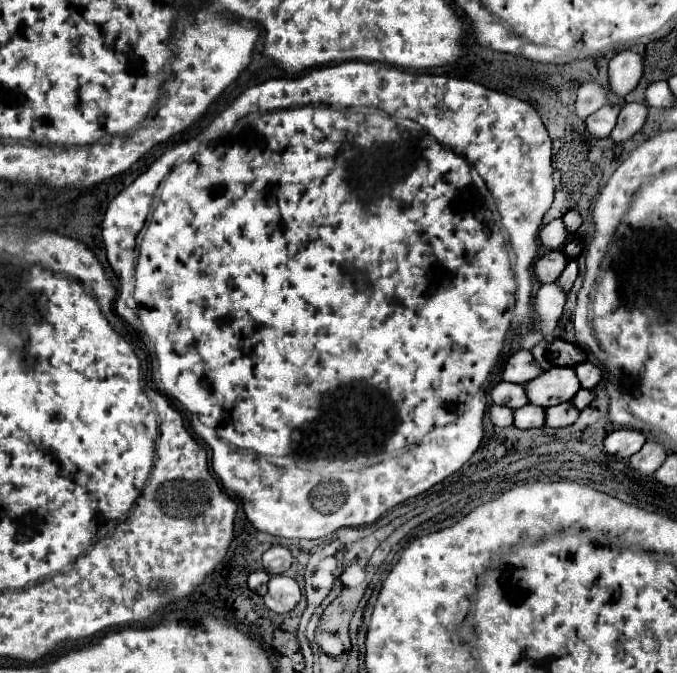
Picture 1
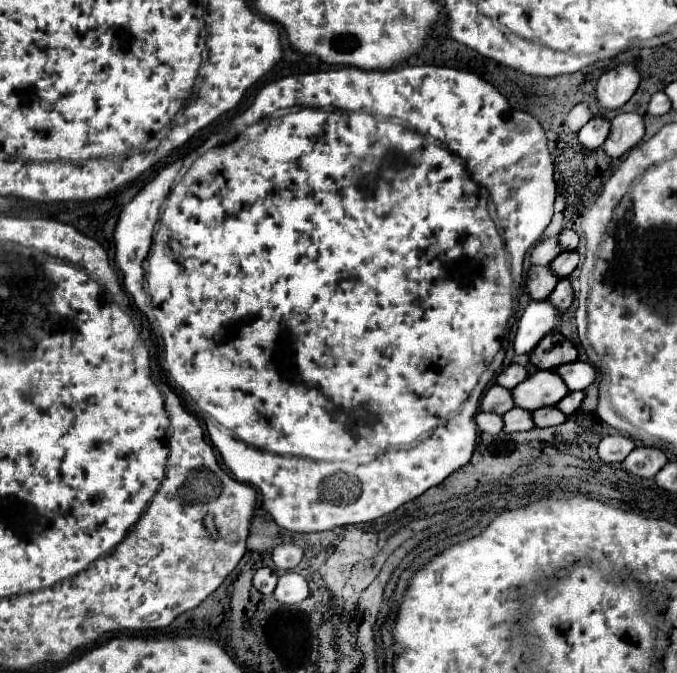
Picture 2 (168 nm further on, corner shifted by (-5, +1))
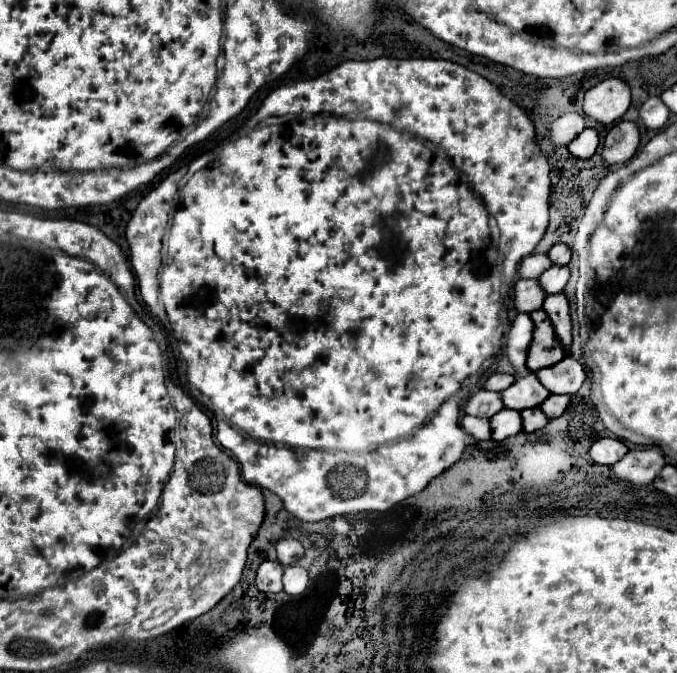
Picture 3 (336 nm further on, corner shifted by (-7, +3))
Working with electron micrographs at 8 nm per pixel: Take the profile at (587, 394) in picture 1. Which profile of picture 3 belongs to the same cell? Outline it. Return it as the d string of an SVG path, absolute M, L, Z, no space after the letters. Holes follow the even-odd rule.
M552 394L552 398L546 398L540 408L542 408L542 412L544 412L548 418L558 418L558 416L564 414L564 410L568 408L568 402L570 402L570 396Z

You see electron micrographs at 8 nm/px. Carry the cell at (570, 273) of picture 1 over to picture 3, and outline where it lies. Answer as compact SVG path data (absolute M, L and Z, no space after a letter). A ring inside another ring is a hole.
M558 292L558 294L546 296L542 308L550 316L550 320L554 324L554 330L556 330L556 336L558 336L558 340L562 342L562 346L568 352L570 342L572 342L572 324L570 324L570 310L568 310L566 294Z

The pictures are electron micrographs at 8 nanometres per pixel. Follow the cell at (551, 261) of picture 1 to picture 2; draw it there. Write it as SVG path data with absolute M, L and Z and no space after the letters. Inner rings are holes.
M532 266L526 276L526 290L530 300L546 300L552 294L556 282L558 278L550 272L548 266Z

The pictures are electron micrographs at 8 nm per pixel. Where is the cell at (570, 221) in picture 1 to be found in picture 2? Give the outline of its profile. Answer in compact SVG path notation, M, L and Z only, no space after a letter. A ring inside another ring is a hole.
M562 230L558 236L558 244L562 246L564 252L572 252L578 246L578 234L574 230Z

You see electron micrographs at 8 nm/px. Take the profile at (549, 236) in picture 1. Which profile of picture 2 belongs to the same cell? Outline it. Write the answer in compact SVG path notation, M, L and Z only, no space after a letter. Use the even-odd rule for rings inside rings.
M548 238L540 244L536 244L536 248L530 254L530 262L534 266L548 266L562 252L562 248L558 248L556 242L558 242L556 238Z

